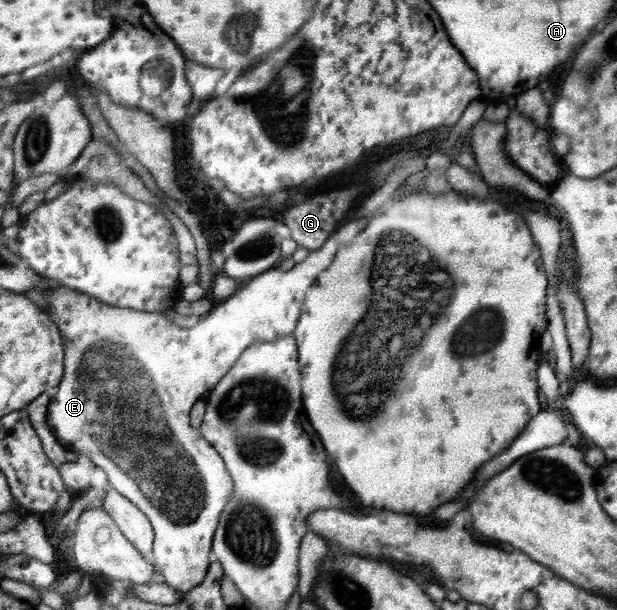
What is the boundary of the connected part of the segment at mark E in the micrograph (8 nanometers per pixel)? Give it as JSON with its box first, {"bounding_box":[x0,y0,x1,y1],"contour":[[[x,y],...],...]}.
{"bounding_box":[47,231,355,592],"contour":[[[337,231],[337,233],[332,233],[329,236],[329,239],[325,241],[325,245],[323,245],[321,249],[311,251],[309,257],[307,257],[305,261],[296,263],[292,269],[282,271],[278,268],[271,268],[250,278],[247,285],[241,285],[233,295],[230,295],[227,299],[224,299],[221,304],[217,305],[217,307],[211,308],[203,317],[200,317],[197,325],[189,328],[182,328],[175,325],[160,313],[137,311],[125,307],[113,307],[106,303],[101,303],[98,299],[91,298],[88,295],[72,292],[70,288],[66,288],[63,285],[61,285],[60,288],[55,288],[48,295],[48,316],[56,323],[63,339],[63,345],[67,347],[67,349],[65,349],[64,361],[65,373],[63,373],[63,378],[57,386],[58,392],[54,395],[53,401],[49,402],[48,405],[47,419],[51,431],[57,438],[57,441],[59,441],[67,451],[89,456],[93,463],[95,463],[97,467],[101,467],[107,474],[110,487],[118,491],[123,497],[126,497],[135,507],[138,507],[146,515],[146,518],[152,523],[152,528],[154,529],[152,562],[157,568],[157,571],[160,571],[161,575],[163,575],[165,584],[175,587],[179,592],[193,590],[193,587],[199,587],[199,585],[203,583],[212,559],[211,551],[214,533],[216,527],[219,525],[221,512],[227,505],[233,491],[233,480],[226,468],[223,458],[217,453],[214,447],[209,445],[206,439],[203,439],[198,428],[189,425],[191,407],[193,407],[193,404],[197,400],[204,398],[204,396],[221,381],[225,373],[235,365],[235,362],[241,357],[241,354],[252,343],[269,343],[275,341],[277,338],[291,335],[291,333],[295,331],[307,290],[313,285],[313,281],[317,279],[317,275],[319,275],[321,271],[325,271],[325,269],[331,265],[331,261],[333,261],[333,257],[335,257],[337,249],[339,249],[339,247],[345,247],[345,243],[349,243],[353,237],[355,237],[355,233],[341,233],[341,231]]]}

